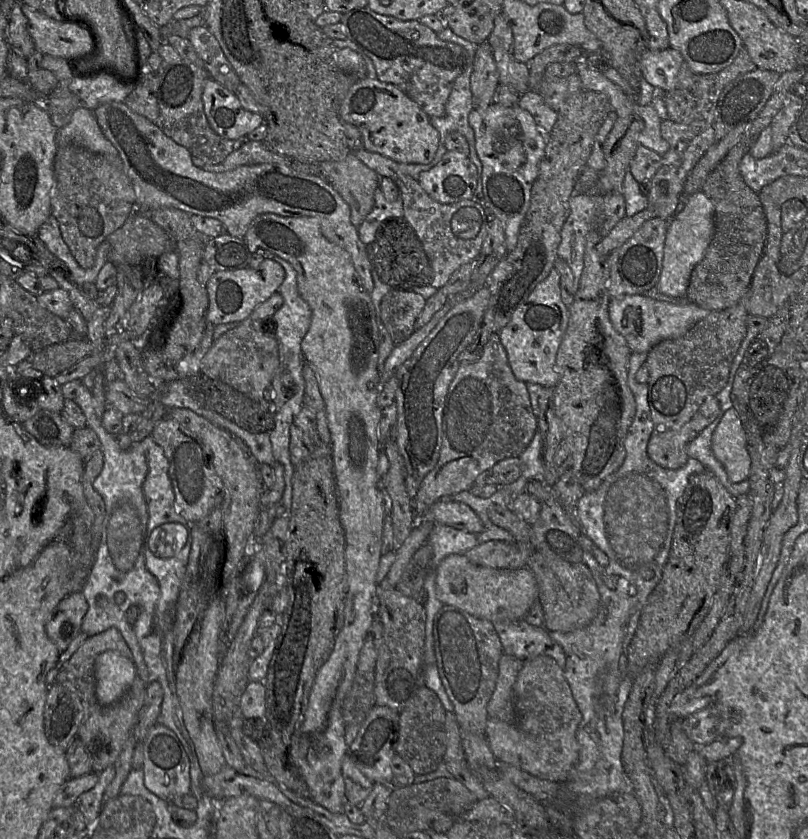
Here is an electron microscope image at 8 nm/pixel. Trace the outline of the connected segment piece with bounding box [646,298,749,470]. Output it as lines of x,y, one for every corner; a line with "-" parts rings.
742,298
726,310
710,312
684,336
663,340
648,352
648,404
653,432
647,453
657,465
675,470
689,459
687,445
678,444
678,433
706,398
716,396
726,386
733,359
747,333
748,315

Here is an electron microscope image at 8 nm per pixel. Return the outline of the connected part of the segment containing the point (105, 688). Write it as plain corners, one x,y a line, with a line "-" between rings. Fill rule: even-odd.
107,650
95,658
96,698
101,705
117,702
130,688
136,675
133,661

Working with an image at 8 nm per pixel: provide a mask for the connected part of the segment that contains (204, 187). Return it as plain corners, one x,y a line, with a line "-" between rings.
124,102
102,104
93,114
104,136
117,150
124,172
133,185
136,194
135,211
149,212
160,207
176,208
190,215
215,218
225,226
227,234
239,239
244,239
251,222
264,213
284,217
314,217
319,221
322,234
348,252
363,287
369,294
372,292
374,281
366,246
359,238
358,228
350,221
348,204
324,177
297,172
287,164
276,163
243,165
222,173
206,172
192,163
191,154
185,147
166,136
153,122
131,111

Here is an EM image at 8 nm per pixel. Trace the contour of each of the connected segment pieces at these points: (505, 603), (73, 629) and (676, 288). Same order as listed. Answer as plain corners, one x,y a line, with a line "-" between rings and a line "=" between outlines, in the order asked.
451,554
436,568
436,596
444,605
455,606
477,618
496,621
524,619
538,599
536,578
528,568
494,569
472,563
464,554
=
77,591
64,597
50,613
45,631
60,653
81,632
81,623
87,609
83,593
=
701,191
688,196
684,209
667,225
662,271
657,290
667,296
685,298
694,267
702,261
714,235
715,209
712,201

